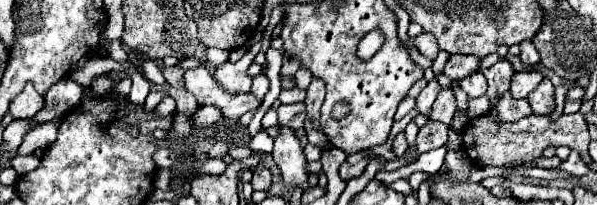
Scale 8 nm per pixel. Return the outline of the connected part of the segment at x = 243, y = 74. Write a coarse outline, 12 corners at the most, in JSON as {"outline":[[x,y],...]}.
{"outline":[[262,41],[239,62],[217,66],[215,78],[229,92],[249,92],[253,64]]}

